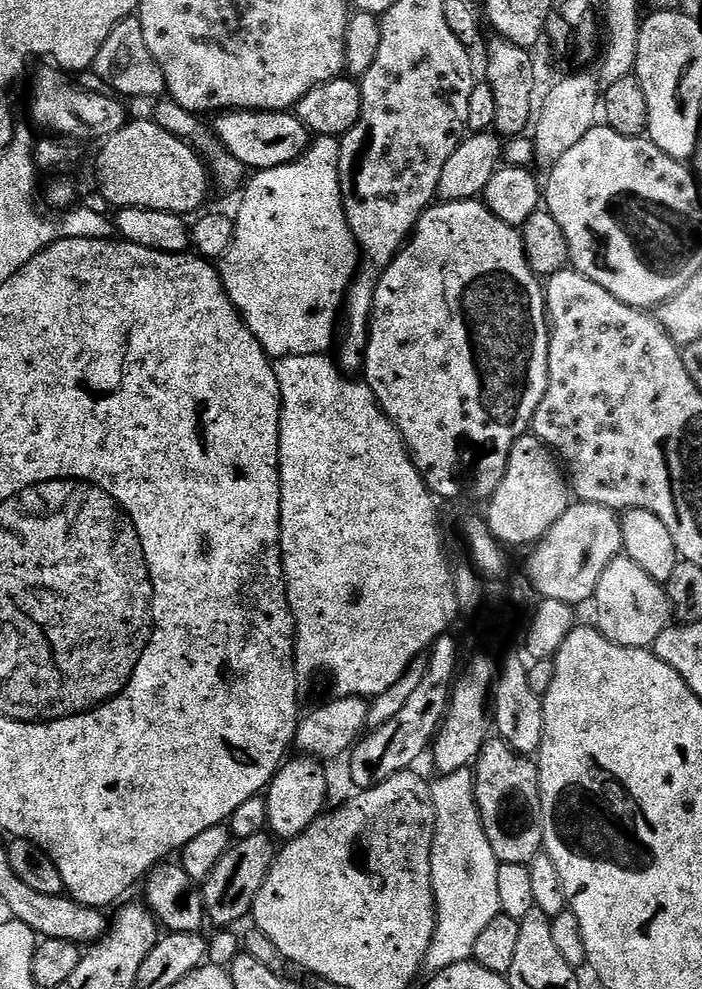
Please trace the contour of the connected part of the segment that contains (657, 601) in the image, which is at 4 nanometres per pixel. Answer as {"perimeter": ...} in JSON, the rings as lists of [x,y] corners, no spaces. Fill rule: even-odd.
{"perimeter":[[[623,554],[613,558],[606,570],[602,570],[602,578],[598,578],[596,587],[595,604],[595,627],[618,646],[651,649],[658,634],[662,634],[662,630],[666,630],[674,620],[664,585],[650,578],[638,562]]]}

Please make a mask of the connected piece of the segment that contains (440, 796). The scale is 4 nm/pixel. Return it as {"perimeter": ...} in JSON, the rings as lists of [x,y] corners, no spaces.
{"perimeter":[[[471,767],[453,772],[445,772],[439,777],[440,781],[432,784],[432,805],[436,815],[436,833],[432,843],[432,889],[436,903],[436,929],[430,942],[427,967],[433,973],[440,972],[446,966],[472,959],[474,945],[478,937],[496,916],[501,915],[498,902],[498,866],[500,859],[490,847],[490,838],[486,838],[486,830],[482,826],[482,818],[476,801],[476,778]]]}

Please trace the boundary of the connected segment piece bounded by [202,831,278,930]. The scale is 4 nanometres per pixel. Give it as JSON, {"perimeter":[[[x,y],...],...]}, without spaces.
{"perimeter":[[[267,831],[254,834],[250,838],[236,840],[231,848],[222,854],[222,862],[210,870],[210,878],[202,881],[204,898],[204,914],[209,921],[216,923],[220,930],[236,926],[240,919],[247,917],[252,910],[252,903],[262,890],[262,882],[266,882],[266,874],[270,874],[270,866],[276,861],[278,844]]]}

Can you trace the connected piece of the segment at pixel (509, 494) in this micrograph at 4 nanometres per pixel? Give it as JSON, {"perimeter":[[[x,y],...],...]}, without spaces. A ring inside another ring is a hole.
{"perimeter":[[[534,435],[519,436],[510,450],[502,482],[487,501],[488,529],[501,545],[524,548],[539,542],[546,530],[566,514],[570,503],[570,481],[551,448]]]}

